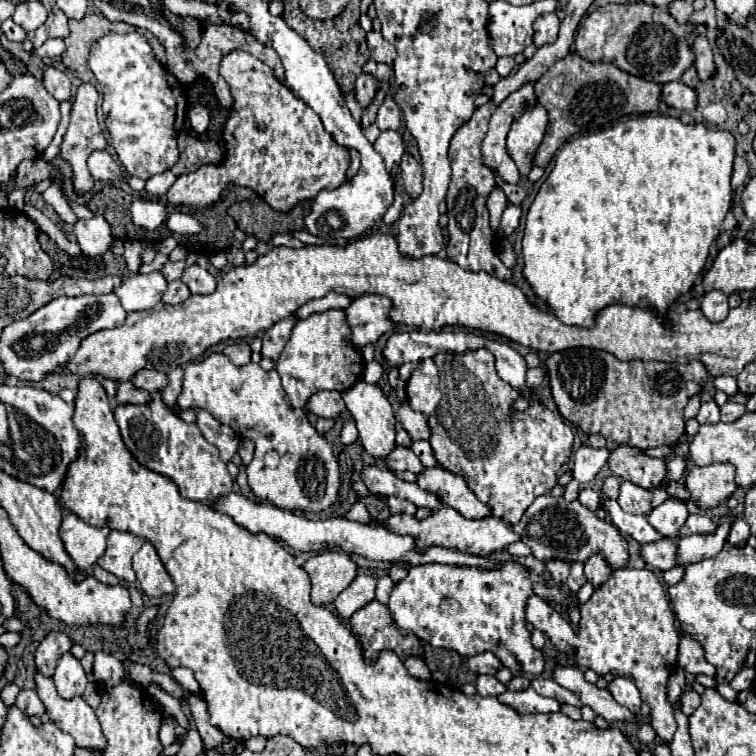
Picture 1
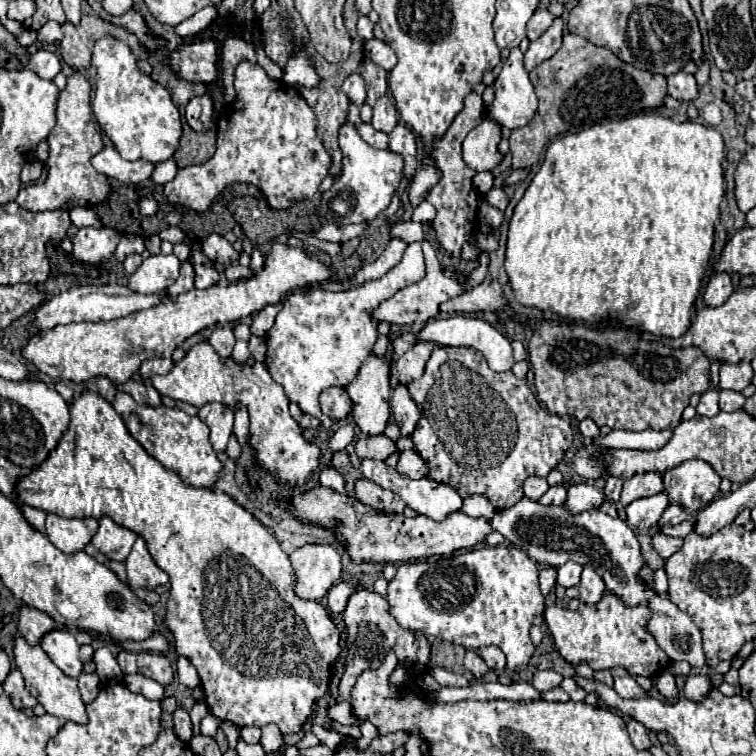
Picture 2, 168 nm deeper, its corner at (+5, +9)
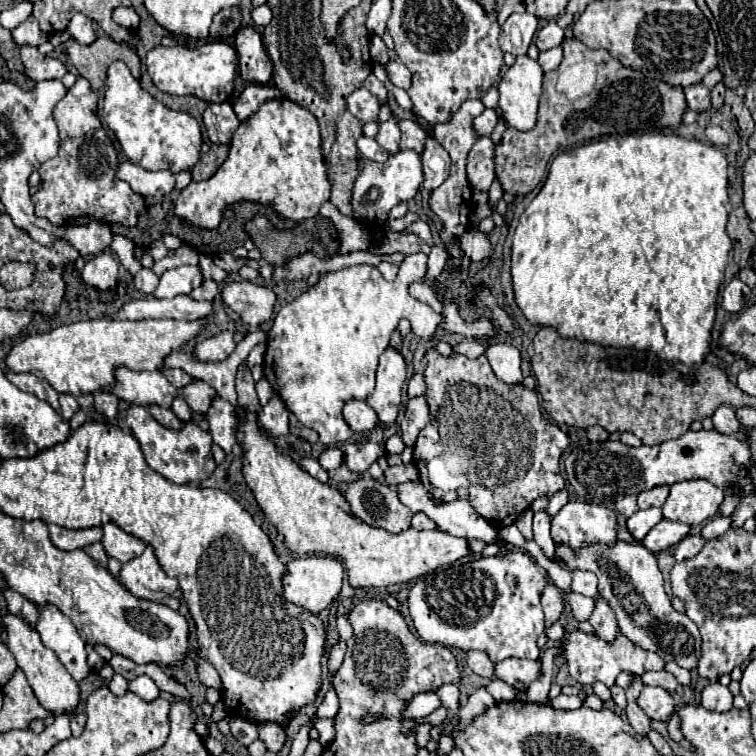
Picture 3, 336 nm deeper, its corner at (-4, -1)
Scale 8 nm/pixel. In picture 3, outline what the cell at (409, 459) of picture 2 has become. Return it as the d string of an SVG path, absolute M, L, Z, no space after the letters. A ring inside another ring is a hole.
M399 464L399 466L389 466L385 472L385 482L387 484L401 484L407 482L409 478L417 478L417 468L413 464Z

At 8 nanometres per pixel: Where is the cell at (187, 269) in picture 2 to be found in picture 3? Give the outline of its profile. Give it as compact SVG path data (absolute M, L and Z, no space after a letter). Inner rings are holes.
M205 280L203 286L199 286L191 292L191 298L193 300L213 300L217 294L219 294L219 284L213 280Z

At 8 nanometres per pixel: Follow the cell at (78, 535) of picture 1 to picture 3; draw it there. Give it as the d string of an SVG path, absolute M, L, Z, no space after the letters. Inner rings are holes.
M49 524L49 538L61 550L77 550L87 544L99 542L103 536L101 528L85 528L85 530L69 530L57 524Z

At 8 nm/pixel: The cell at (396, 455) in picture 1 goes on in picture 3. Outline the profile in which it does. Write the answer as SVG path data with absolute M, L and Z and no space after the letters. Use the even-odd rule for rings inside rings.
M345 442L343 444L343 462L351 472L363 474L381 454L385 454L385 450L381 444L375 444L375 442Z

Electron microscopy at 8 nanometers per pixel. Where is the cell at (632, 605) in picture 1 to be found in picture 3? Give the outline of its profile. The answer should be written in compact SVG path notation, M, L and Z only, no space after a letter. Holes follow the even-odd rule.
M575 630L567 638L565 658L567 658L569 674L581 686L593 686L595 682L603 682L605 686L611 688L615 684L615 678L619 672L643 674L647 670L663 670L665 668L665 662L657 654L641 650L639 646L633 646L633 642L629 642L629 638L625 638L623 634L613 644L607 644L607 642L601 642L597 636L589 636L581 630Z

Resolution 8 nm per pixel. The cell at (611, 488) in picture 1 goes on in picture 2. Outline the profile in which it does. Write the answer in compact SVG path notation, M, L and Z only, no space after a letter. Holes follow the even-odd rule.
M610 476L610 478L606 480L606 486L604 486L606 498L608 498L610 502L618 502L618 498L620 498L620 488L622 488L622 480L616 478L616 476Z

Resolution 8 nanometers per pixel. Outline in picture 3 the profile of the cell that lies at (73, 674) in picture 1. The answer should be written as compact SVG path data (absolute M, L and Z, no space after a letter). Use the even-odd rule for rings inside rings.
M43 604L39 620L35 624L45 648L51 648L67 672L81 682L89 674L85 640L79 636L73 622L53 604Z

